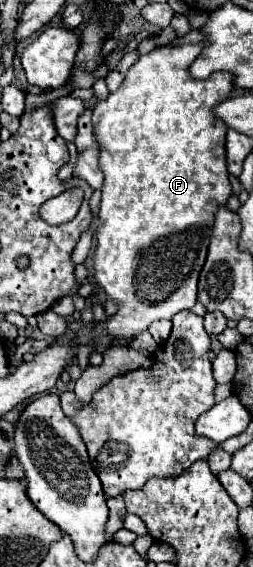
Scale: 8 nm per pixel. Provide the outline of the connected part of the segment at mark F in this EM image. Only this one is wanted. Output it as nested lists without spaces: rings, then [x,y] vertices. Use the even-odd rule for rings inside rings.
[[[192,43],[192,45],[166,45],[158,47],[146,55],[142,55],[126,73],[122,85],[118,91],[110,93],[106,101],[96,103],[92,123],[94,123],[94,135],[100,143],[100,169],[104,171],[104,187],[102,187],[102,203],[100,203],[100,213],[98,213],[98,231],[96,231],[96,251],[94,251],[94,281],[100,289],[106,291],[108,297],[112,297],[120,309],[114,317],[108,319],[108,331],[116,337],[132,339],[138,333],[146,331],[148,325],[156,319],[172,319],[178,311],[190,309],[196,303],[196,285],[198,285],[198,275],[200,269],[206,261],[208,253],[208,241],[212,235],[214,227],[214,215],[218,211],[218,205],[226,205],[228,197],[232,195],[230,181],[228,181],[228,169],[226,169],[226,155],[224,155],[224,141],[226,141],[226,131],[228,127],[214,115],[214,107],[226,99],[232,97],[234,93],[234,79],[226,73],[210,75],[206,81],[192,79],[188,73],[190,63],[202,53],[202,43]]]

